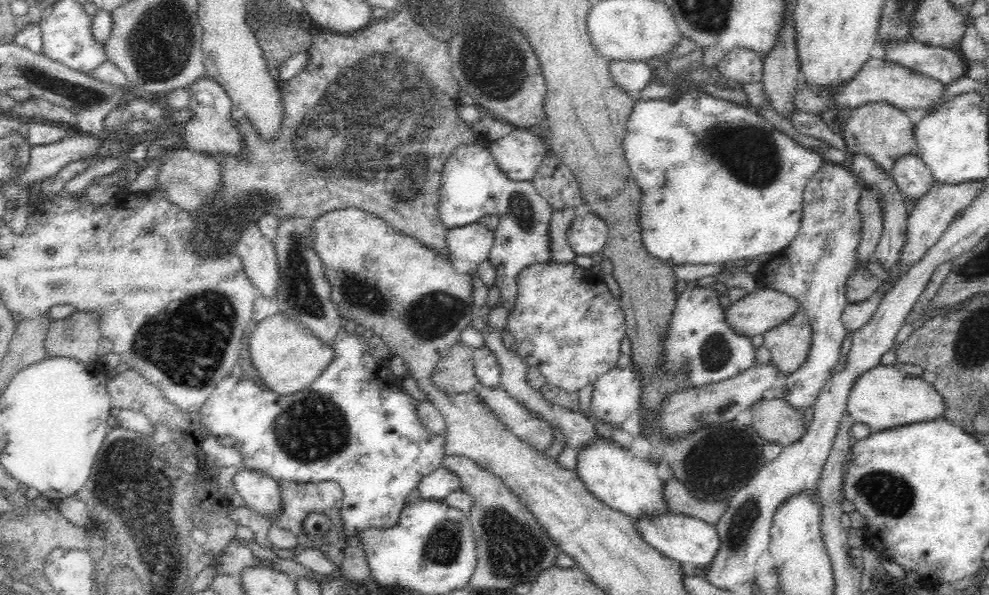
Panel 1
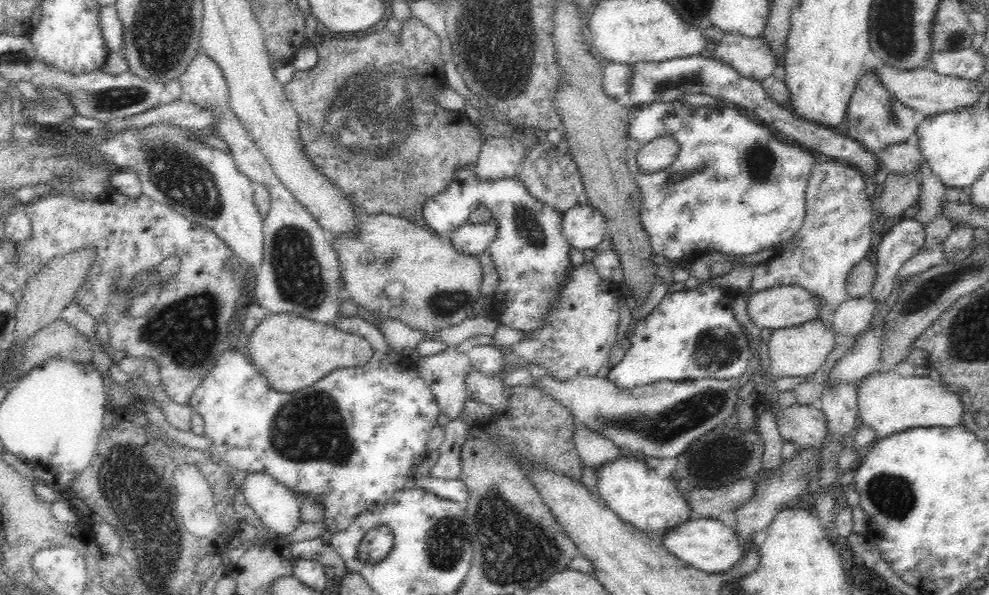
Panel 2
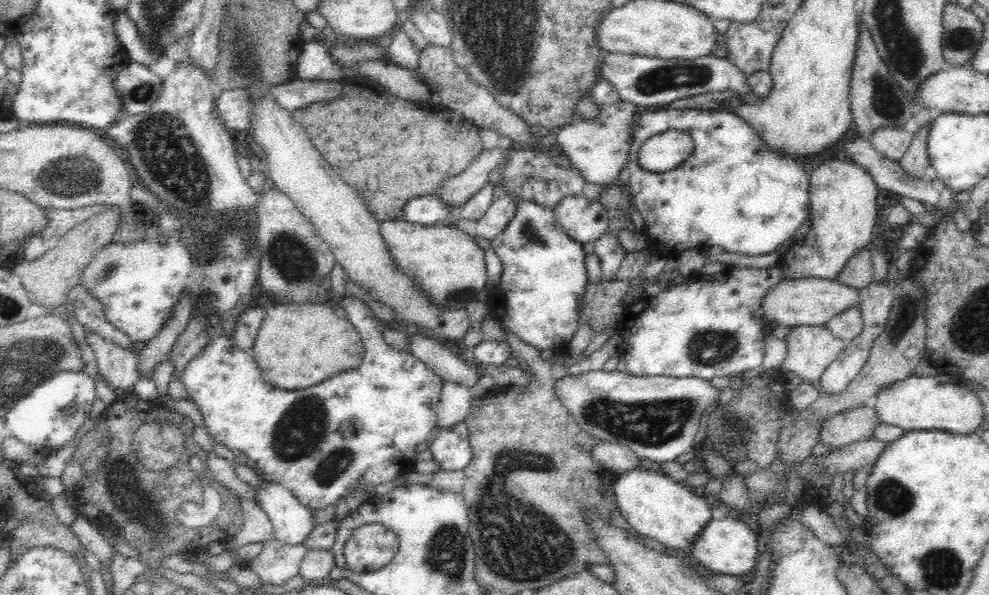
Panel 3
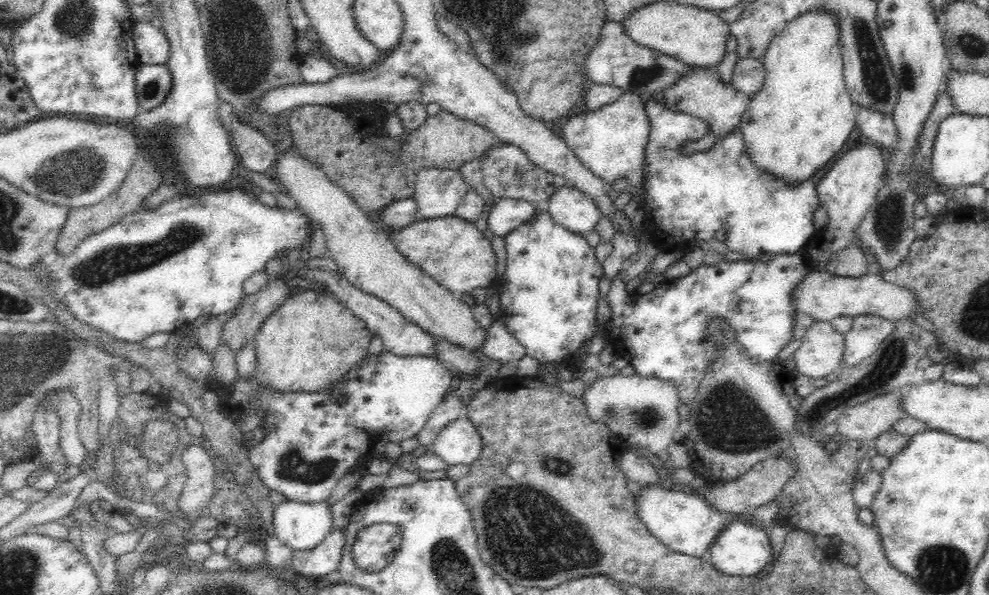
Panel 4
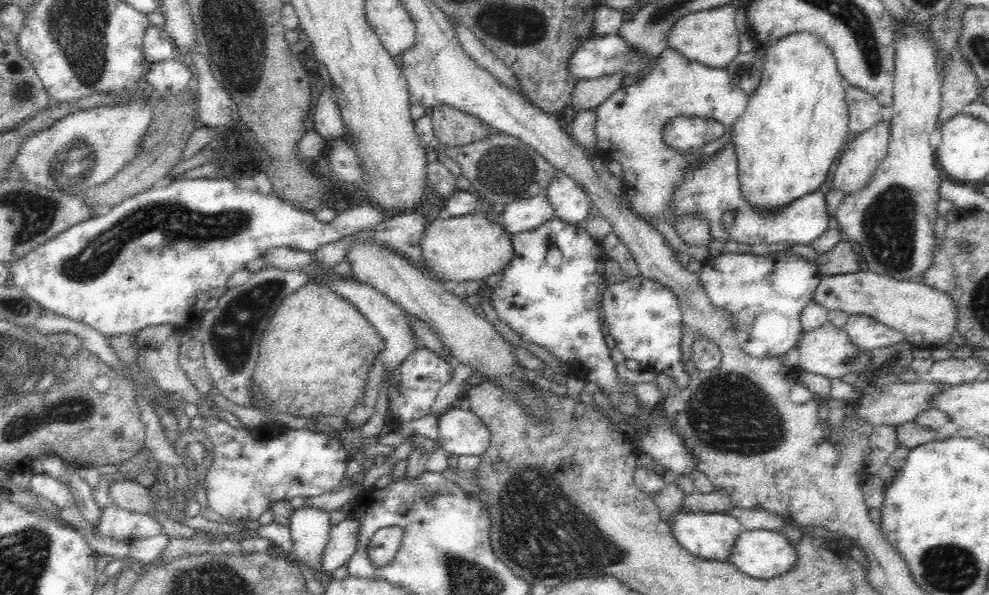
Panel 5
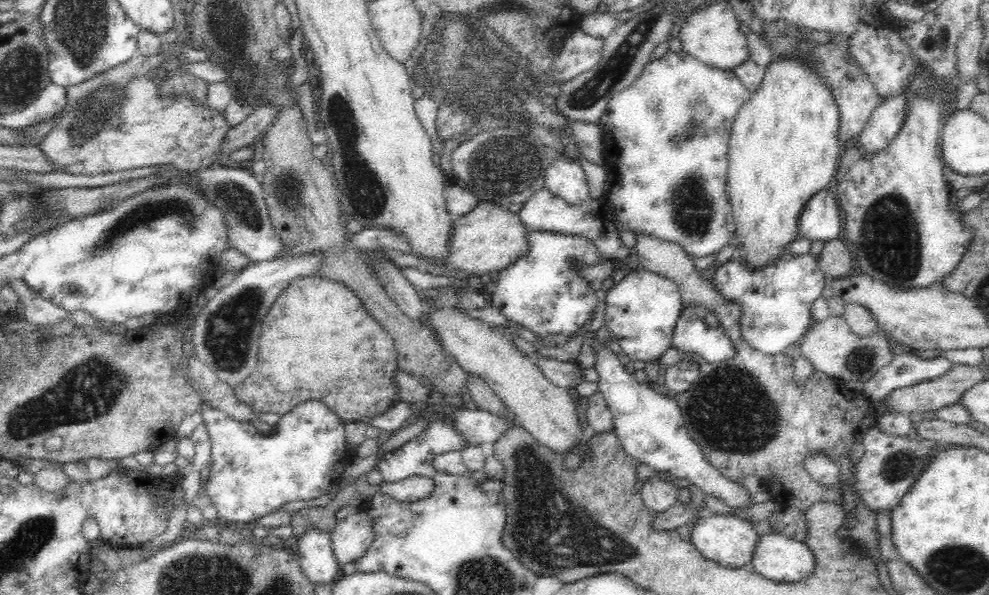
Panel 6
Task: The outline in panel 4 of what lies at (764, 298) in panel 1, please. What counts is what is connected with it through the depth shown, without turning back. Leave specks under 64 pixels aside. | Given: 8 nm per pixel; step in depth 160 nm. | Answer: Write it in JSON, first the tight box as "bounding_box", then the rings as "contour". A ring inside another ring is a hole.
{"bounding_box":[792,270,918,323],"contour":[[[810,270],[792,290],[792,305],[796,314],[802,313],[815,321],[831,321],[837,316],[860,314],[883,316],[893,323],[902,318],[912,318],[918,308],[918,299],[904,285],[898,287],[886,282],[879,273],[868,273],[859,277],[836,276],[828,271]]]}

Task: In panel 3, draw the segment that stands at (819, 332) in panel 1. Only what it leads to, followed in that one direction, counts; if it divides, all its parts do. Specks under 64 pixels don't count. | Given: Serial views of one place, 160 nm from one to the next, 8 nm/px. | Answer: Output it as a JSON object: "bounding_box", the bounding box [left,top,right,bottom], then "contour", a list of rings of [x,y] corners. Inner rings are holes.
{"bounding_box":[778,160,878,280],"contour":[[[824,160],[807,174],[809,176],[808,200],[810,201],[810,214],[808,233],[795,244],[783,252],[778,261],[784,279],[803,279],[818,277],[820,279],[838,280],[840,271],[851,256],[867,248],[875,234],[876,224],[876,194],[878,187],[872,175],[866,169],[842,160]]]}

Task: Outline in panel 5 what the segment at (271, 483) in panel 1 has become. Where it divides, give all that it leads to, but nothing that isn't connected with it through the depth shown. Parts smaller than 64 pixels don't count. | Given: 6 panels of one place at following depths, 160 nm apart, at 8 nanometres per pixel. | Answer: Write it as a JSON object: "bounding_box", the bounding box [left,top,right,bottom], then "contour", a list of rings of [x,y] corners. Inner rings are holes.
{"bounding_box":[288,506,331,568],"contour":[[[308,506],[296,508],[288,522],[293,552],[307,566],[320,568],[320,556],[331,533],[330,511]]]}

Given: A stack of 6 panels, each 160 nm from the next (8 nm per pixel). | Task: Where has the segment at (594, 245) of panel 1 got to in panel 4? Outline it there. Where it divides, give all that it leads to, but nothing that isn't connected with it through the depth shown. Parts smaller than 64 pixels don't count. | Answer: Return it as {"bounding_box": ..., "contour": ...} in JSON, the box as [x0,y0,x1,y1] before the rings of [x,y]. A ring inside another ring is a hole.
{"bounding_box":[549,186,600,237],"contour":[[[572,186],[556,188],[549,198],[549,210],[556,224],[584,237],[595,230],[600,217],[598,205],[585,192]]]}

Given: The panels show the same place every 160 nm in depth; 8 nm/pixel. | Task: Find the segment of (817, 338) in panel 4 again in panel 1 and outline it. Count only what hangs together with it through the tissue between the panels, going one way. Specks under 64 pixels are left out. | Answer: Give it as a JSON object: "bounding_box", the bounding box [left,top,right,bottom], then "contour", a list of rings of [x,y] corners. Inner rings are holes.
{"bounding_box":[763,308,812,377],"contour":[[[802,308],[763,334],[763,346],[772,353],[770,362],[782,377],[792,375],[792,372],[801,368],[811,344],[812,327]]]}

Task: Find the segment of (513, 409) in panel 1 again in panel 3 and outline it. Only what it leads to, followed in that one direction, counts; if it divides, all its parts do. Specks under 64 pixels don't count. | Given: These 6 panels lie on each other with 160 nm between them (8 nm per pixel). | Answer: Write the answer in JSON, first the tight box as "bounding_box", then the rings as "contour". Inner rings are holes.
{"bounding_box":[409,333,480,389],"contour":[[[421,333],[410,334],[409,338],[413,356],[426,364],[440,379],[468,389],[479,382],[480,372],[466,363],[458,354],[450,352],[444,345],[444,340],[428,338]]]}

